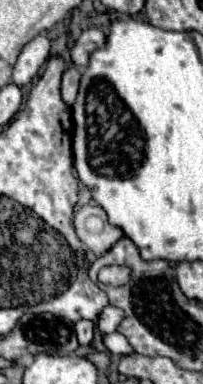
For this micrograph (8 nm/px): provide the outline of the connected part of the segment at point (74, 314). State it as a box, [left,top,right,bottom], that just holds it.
[34,272,108,322]

